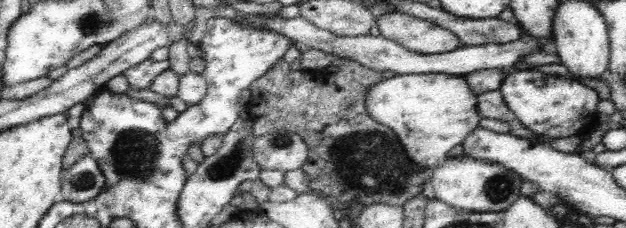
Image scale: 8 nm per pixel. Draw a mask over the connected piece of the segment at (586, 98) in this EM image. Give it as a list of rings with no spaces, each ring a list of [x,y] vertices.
[[[518,69],[503,76],[503,84],[500,84],[499,89],[513,115],[524,127],[540,137],[564,139],[590,132],[599,124],[596,109],[601,99],[598,92],[575,78],[533,69]]]

